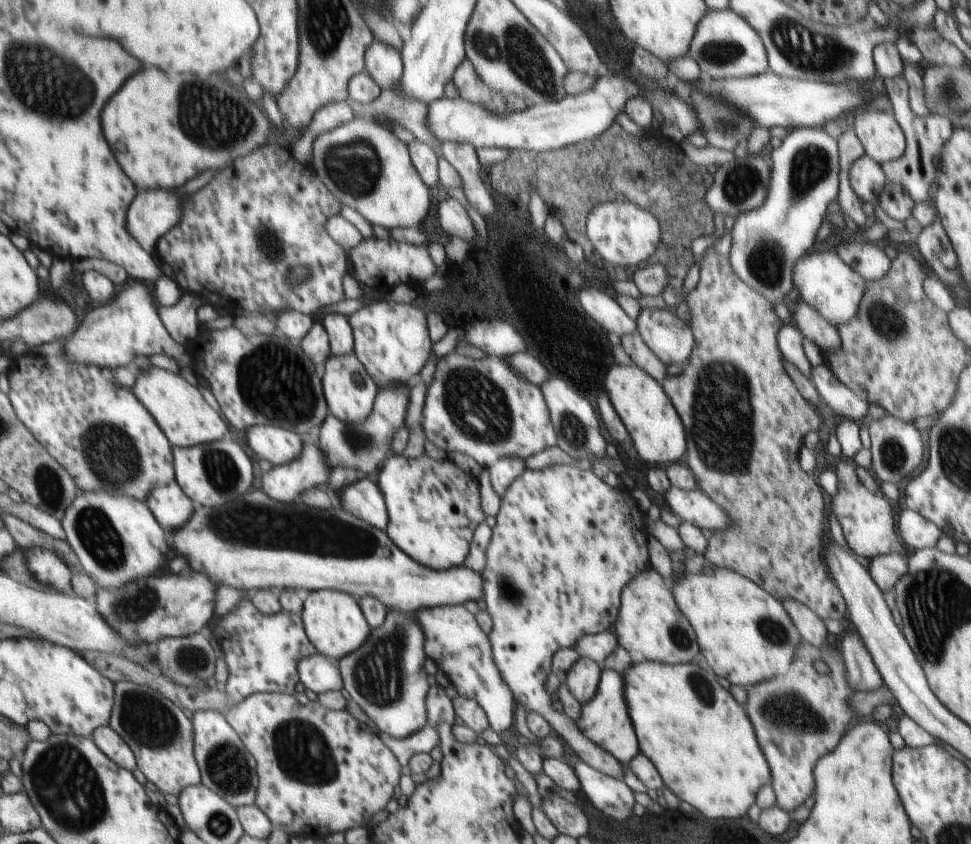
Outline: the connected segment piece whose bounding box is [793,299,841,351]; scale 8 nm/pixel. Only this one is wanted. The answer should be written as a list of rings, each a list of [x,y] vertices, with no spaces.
[[[799,299],[793,313],[796,324],[802,334],[817,344],[823,351],[841,346],[838,329],[826,320],[813,306]]]

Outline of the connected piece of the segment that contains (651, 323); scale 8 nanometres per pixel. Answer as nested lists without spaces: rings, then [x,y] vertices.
[[[642,309],[637,319],[637,330],[659,359],[670,364],[685,366],[694,346],[692,328],[676,314],[663,309]]]

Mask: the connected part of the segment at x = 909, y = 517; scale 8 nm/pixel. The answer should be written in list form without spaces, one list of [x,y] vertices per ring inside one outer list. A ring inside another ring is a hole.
[[[904,510],[898,520],[903,544],[911,552],[934,548],[944,534],[933,522],[927,521],[913,510]]]

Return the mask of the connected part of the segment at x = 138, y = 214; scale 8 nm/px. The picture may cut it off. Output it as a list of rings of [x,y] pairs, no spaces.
[[[147,190],[138,198],[138,206],[130,210],[132,236],[154,254],[160,238],[180,222],[182,204],[182,199],[168,190]]]

